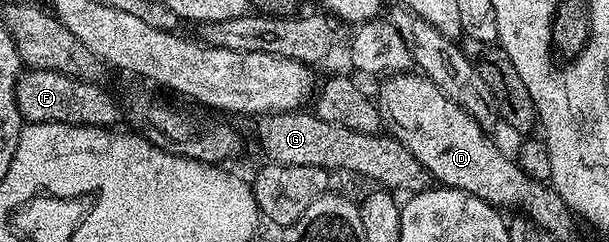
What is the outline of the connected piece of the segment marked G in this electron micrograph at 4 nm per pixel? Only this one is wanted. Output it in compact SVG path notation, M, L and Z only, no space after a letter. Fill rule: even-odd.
M301 109L298 111L278 111L259 116L255 120L256 139L260 142L262 150L268 154L267 158L273 163L282 165L306 165L307 167L323 167L329 173L335 171L357 171L360 175L365 175L368 179L380 179L379 186L384 189L395 189L404 191L403 193L415 193L417 191L427 191L433 186L434 180L430 172L421 165L414 157L410 149L404 147L399 138L392 139L385 133L367 135L358 133L349 127L334 125L330 121L322 121L311 110Z

